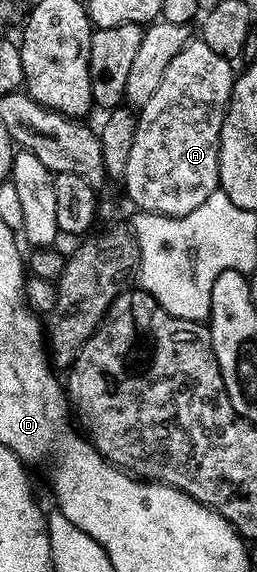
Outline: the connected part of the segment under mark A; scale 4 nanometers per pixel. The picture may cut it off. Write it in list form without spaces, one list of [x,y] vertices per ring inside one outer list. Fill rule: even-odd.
[[[199,39],[189,40],[188,45],[182,47],[182,51],[178,51],[178,55],[174,55],[174,59],[170,59],[170,67],[166,67],[165,73],[162,74],[162,83],[158,83],[158,91],[154,91],[154,95],[150,95],[150,103],[139,106],[136,130],[134,131],[134,147],[130,147],[130,159],[126,162],[126,171],[122,178],[122,184],[132,193],[144,193],[147,191],[148,185],[168,185],[169,191],[176,193],[176,197],[170,198],[168,206],[166,206],[166,212],[170,217],[190,215],[190,211],[194,211],[194,207],[202,207],[202,203],[206,203],[206,199],[210,199],[210,195],[220,189],[220,136],[222,135],[222,123],[226,119],[226,111],[232,98],[232,84],[237,79],[237,74],[232,73],[232,65],[233,62],[229,58],[217,55],[215,51],[210,51],[210,47],[206,47],[204,41]]]

